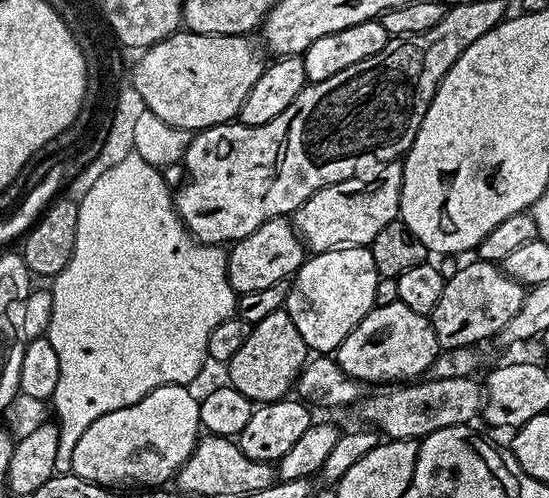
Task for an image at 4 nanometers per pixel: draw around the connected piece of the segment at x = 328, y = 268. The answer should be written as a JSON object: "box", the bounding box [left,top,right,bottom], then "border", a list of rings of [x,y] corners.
{"box":[286,247,381,353],"border":[[[339,247],[309,254],[288,289],[286,310],[309,352],[335,353],[372,311],[381,275],[368,247]]]}

